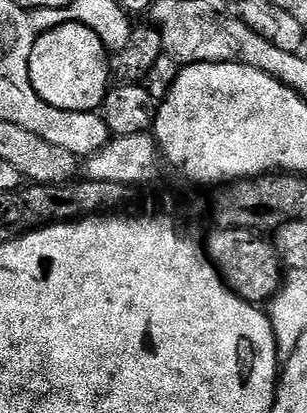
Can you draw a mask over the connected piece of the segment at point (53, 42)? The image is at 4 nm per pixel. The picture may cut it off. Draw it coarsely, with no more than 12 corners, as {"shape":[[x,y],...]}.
{"shape":[[67,22],[36,37],[29,76],[58,110],[95,112],[109,52]]}

